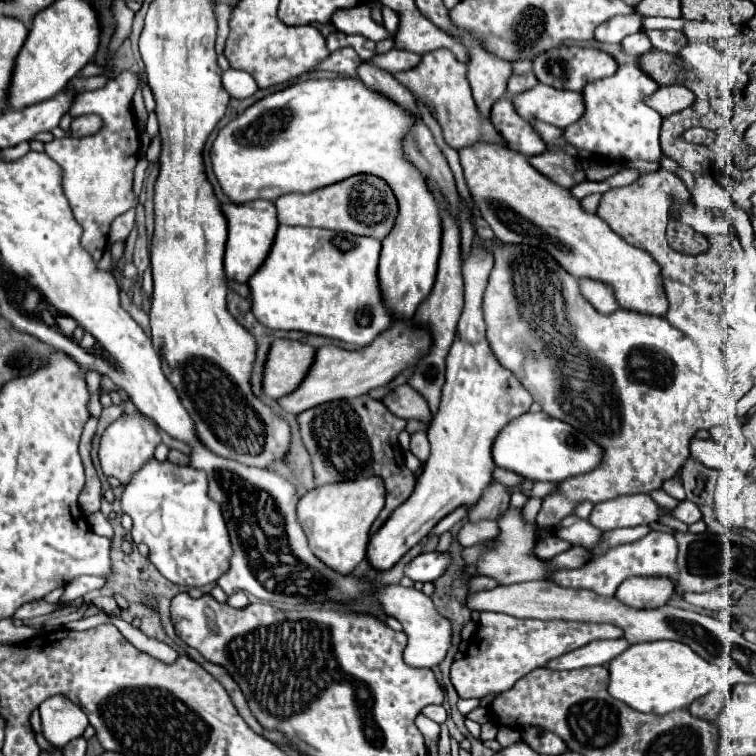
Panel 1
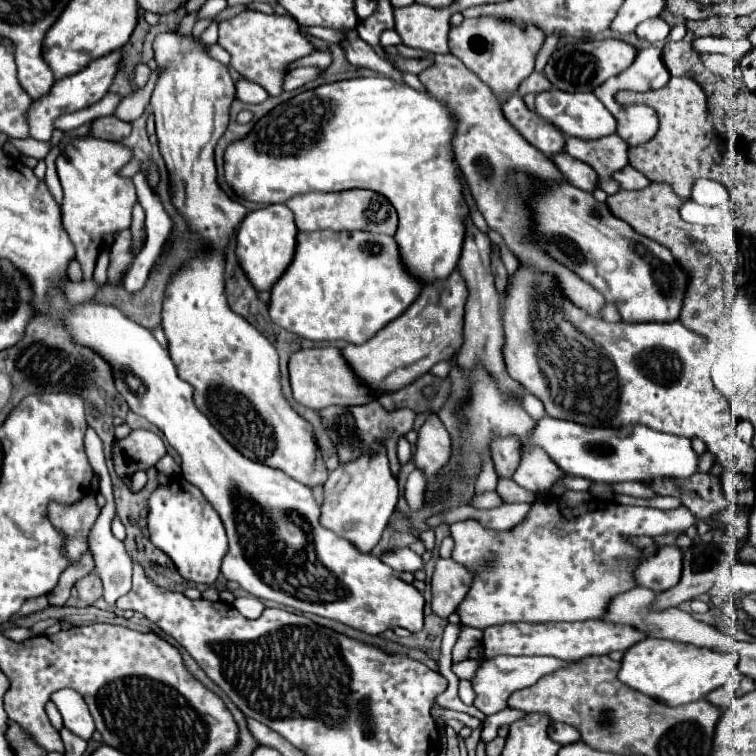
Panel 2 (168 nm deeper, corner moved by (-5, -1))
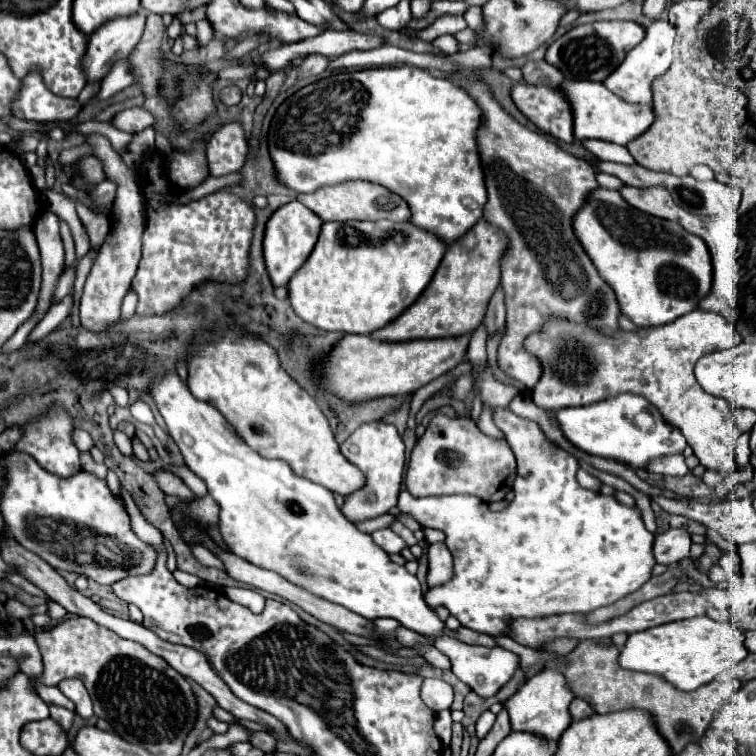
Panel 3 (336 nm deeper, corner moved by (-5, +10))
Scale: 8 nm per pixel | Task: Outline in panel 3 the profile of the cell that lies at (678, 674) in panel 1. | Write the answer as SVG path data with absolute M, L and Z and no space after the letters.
M700 616L630 634L620 652L620 666L634 672L656 674L674 688L688 692L716 680L722 672L732 670L746 654L748 650L744 648L740 628L732 622L714 622L708 616Z

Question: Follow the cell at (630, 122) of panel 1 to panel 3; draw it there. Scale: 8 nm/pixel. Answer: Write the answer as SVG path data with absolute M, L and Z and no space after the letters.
M654 20L646 30L646 38L630 54L626 54L624 62L604 80L604 86L630 104L652 104L650 86L658 76L662 76L670 68L674 60L672 56L674 36L676 36L676 30L668 20Z

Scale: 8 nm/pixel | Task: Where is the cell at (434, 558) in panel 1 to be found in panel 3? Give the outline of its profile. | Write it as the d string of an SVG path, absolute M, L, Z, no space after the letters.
M390 528L372 532L372 538L374 538L374 542L376 542L384 552L388 552L388 554L400 554L400 552L408 546L408 544L406 544L396 532L392 532Z

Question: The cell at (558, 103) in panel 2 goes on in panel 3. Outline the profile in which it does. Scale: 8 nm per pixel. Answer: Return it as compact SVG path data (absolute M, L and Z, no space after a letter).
M564 80L564 84L558 88L564 94L564 98L570 102L572 116L574 116L574 138L576 140L600 138L600 140L610 140L610 142L626 146L632 138L642 134L654 122L652 106L626 104L616 94L610 94L602 82Z

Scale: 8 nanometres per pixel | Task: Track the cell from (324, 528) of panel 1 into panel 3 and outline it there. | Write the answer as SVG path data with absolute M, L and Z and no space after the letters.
M368 422L362 424L342 446L340 452L362 470L362 474L366 476L366 484L344 496L344 506L340 508L342 514L354 522L360 524L364 520L376 518L386 514L390 508L396 506L398 500L398 492L400 492L400 484L402 484L402 472L404 472L404 442L398 434L398 430L392 424L384 424L384 422Z

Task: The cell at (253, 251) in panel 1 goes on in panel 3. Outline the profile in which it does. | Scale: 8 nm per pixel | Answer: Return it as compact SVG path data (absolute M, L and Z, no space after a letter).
M298 200L288 202L272 212L272 216L266 222L262 248L264 248L266 270L274 286L286 286L290 276L302 266L302 262L308 258L308 252L316 244L320 226L322 226L322 220L314 212L310 212L304 204L300 204Z

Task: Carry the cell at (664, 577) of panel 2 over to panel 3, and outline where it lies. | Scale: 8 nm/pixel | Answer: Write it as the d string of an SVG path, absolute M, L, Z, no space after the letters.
M674 528L662 534L656 534L654 540L654 558L662 566L676 566L680 560L690 556L690 534L686 528Z

